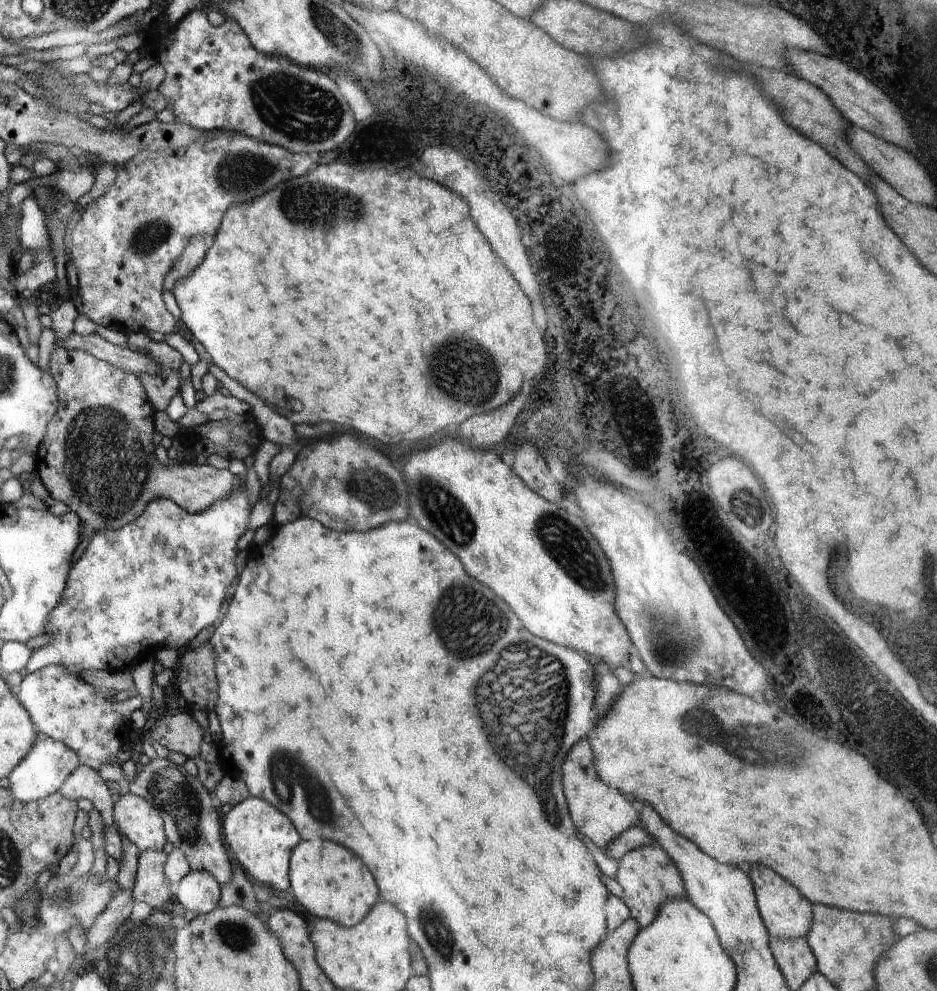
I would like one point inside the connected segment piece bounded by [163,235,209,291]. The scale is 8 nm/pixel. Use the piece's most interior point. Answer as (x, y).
(193, 254)

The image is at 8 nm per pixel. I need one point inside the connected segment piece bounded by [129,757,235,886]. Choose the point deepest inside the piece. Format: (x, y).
(191, 821)

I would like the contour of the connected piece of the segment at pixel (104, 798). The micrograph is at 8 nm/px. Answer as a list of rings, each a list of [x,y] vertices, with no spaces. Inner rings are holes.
[[[78,765],[76,770],[66,779],[60,787],[60,792],[72,800],[86,798],[100,812],[103,823],[107,827],[114,824],[113,806],[115,796],[110,794],[106,786],[106,778],[100,771],[95,771],[88,765]]]

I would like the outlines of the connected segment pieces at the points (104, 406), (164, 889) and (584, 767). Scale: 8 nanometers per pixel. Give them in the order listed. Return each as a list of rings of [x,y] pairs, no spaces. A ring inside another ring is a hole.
[[[58,344],[53,348],[49,365],[52,376],[56,376],[56,380],[60,380],[60,400],[56,414],[48,421],[44,438],[37,448],[34,459],[29,461],[29,466],[41,478],[50,498],[64,502],[72,512],[80,515],[88,526],[94,528],[94,533],[98,532],[98,530],[106,530],[106,528],[116,530],[135,521],[147,510],[147,504],[151,503],[152,499],[170,499],[189,513],[199,513],[209,509],[217,500],[229,497],[232,491],[242,487],[242,484],[244,484],[244,476],[235,475],[229,469],[218,470],[208,464],[200,465],[197,461],[176,461],[170,465],[158,461],[156,457],[156,428],[154,427],[154,415],[157,410],[155,404],[152,404],[152,401],[146,398],[146,394],[144,394],[146,389],[138,376],[126,372],[116,365],[108,364],[108,361],[101,361],[99,358],[92,356],[91,353],[80,349],[68,350],[58,346]]]
[[[163,850],[141,851],[132,890],[134,902],[146,902],[154,910],[172,898],[174,886],[164,872],[167,856]]]
[[[588,738],[580,740],[568,752],[568,758],[564,760],[564,766],[562,766],[563,791],[577,832],[590,838],[592,844],[605,852],[607,846],[616,837],[630,827],[638,825],[638,820],[636,820],[638,812],[628,802],[628,797],[598,778],[598,772],[594,768],[594,754],[588,742]]]

